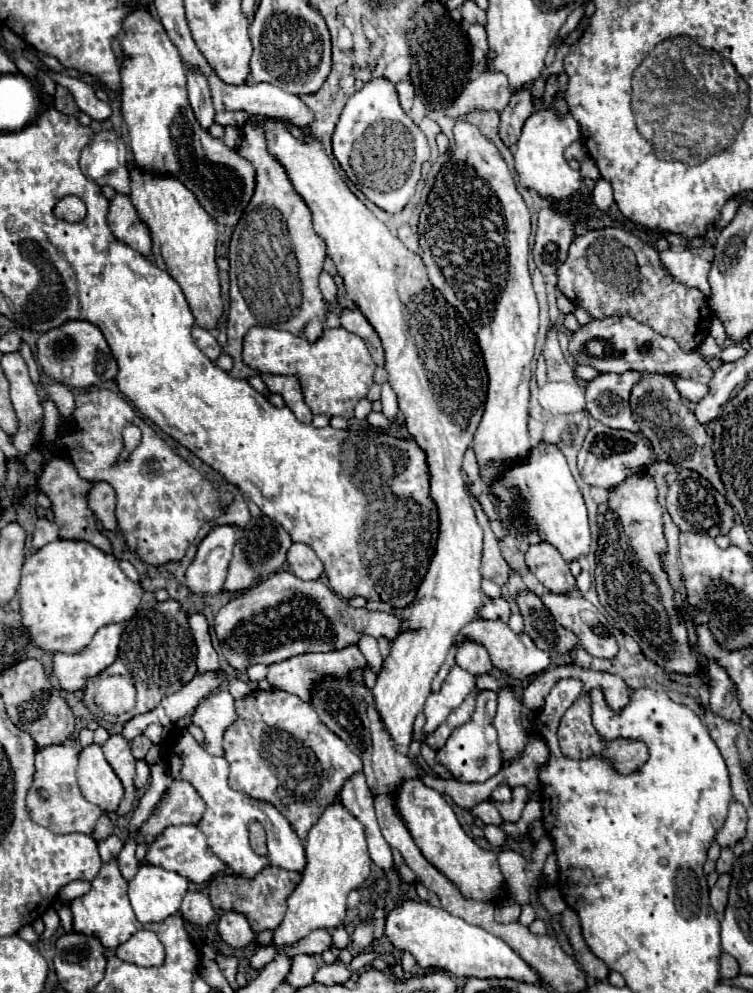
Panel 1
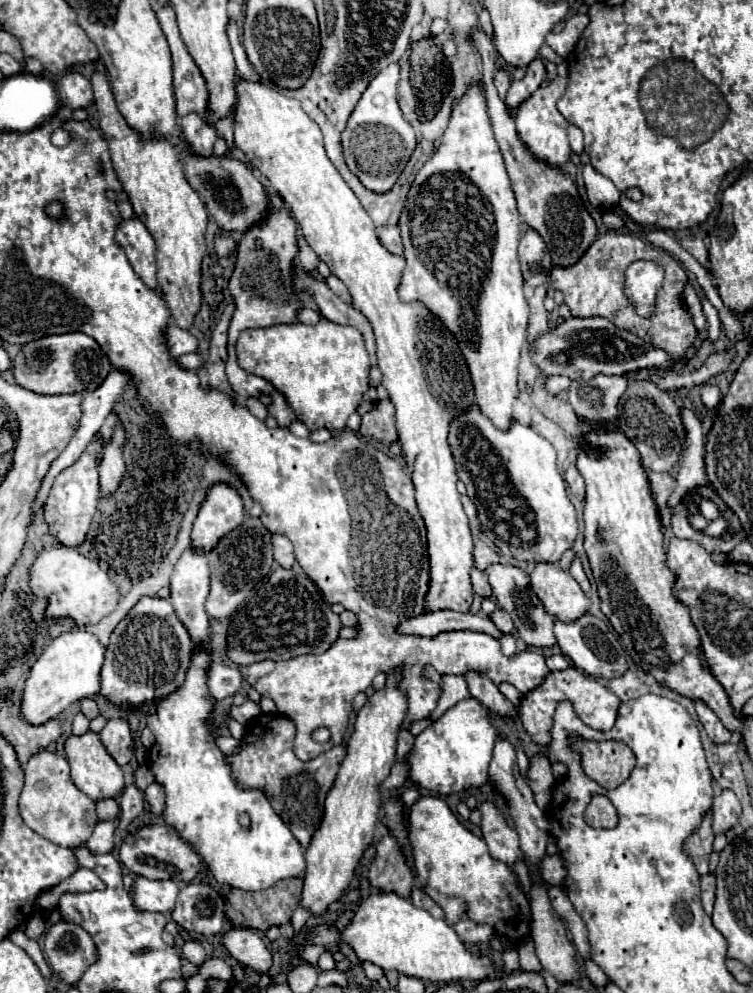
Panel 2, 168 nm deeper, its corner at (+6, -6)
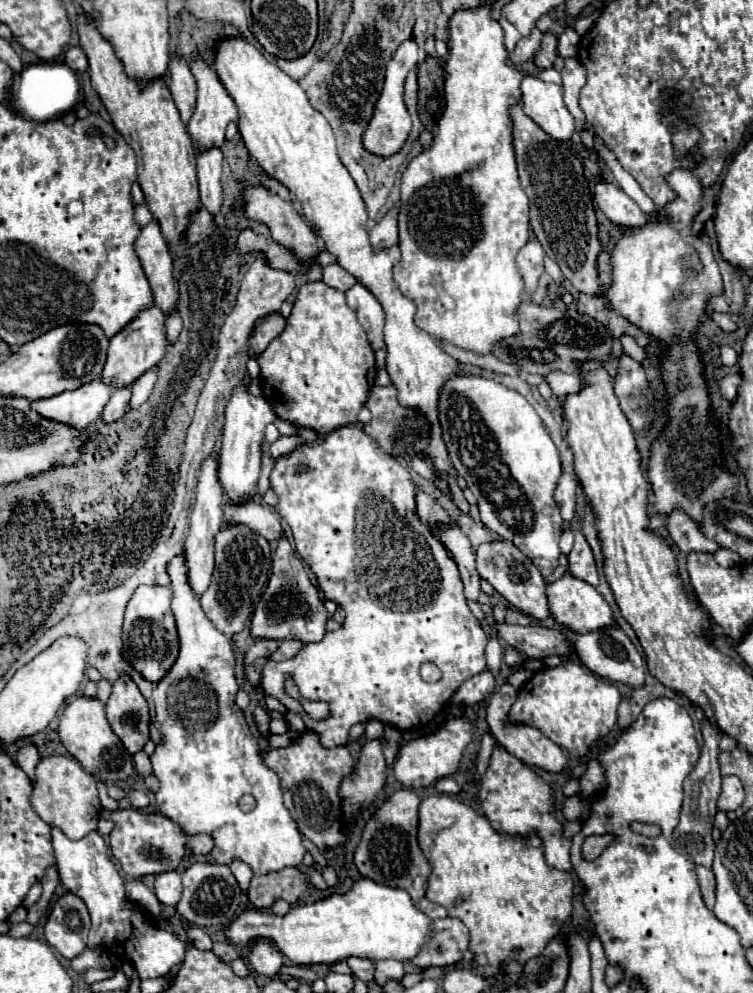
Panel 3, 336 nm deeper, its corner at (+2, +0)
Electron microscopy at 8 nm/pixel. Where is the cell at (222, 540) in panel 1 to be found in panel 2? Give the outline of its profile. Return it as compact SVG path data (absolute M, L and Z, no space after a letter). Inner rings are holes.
M212 484L206 490L206 498L200 504L194 528L192 542L194 546L202 546L202 550L210 550L222 534L234 530L246 516L246 508L242 496L232 484Z

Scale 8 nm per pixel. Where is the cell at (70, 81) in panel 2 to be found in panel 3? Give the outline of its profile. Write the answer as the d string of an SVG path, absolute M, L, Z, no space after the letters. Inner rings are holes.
M70 48L66 52L66 64L70 68L74 68L74 72L86 72L88 70L88 60L86 60L86 54L82 52L82 48Z

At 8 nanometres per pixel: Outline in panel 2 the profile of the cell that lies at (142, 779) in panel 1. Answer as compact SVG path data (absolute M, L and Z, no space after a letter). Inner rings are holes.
M128 786L122 796L120 796L120 812L122 812L122 820L132 822L134 818L138 818L144 810L144 796L136 786Z

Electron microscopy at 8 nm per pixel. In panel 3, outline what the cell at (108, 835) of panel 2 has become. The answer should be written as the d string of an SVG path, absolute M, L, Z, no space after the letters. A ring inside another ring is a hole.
M98 782L98 790L100 790L100 802L102 802L102 808L104 808L104 810L110 810L110 812L118 810L118 802L112 800L112 798L106 794L106 784L104 784L104 782Z

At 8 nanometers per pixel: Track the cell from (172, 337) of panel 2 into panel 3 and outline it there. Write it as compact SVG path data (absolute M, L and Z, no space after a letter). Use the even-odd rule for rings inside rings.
M152 306L148 310L142 310L124 330L120 330L116 336L110 338L108 348L108 360L102 370L100 380L104 384L110 384L112 390L126 388L134 384L136 378L140 378L144 372L154 368L170 350L170 342L166 338L166 316L158 306Z

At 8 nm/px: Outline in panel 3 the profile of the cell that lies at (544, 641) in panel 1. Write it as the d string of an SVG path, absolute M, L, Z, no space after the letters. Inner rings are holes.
M510 542L482 544L476 550L476 564L478 564L480 576L484 580L488 580L494 586L494 590L498 590L514 608L528 614L536 622L544 622L550 616L546 592L544 592L546 590L544 578L538 572L538 568L534 566L534 562L528 556L524 556L514 544L510 544Z

